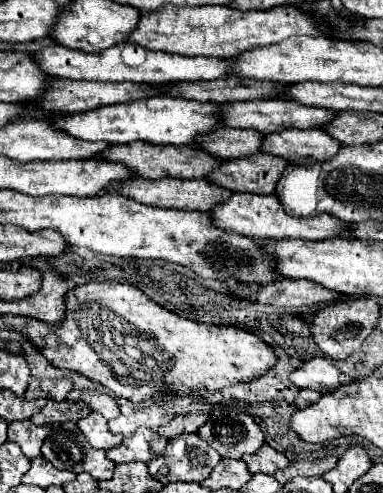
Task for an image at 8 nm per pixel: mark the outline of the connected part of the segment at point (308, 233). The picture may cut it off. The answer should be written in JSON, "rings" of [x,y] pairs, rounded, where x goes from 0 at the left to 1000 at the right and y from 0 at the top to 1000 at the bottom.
{"rings":[[[614,391],[598,408],[546,428],[561,456],[593,469],[614,469],[629,477],[671,481],[681,489],[739,489],[739,485],[864,485],[864,481],[916,481],[916,452],[890,448],[859,432],[833,432],[817,440],[765,440],[755,436],[734,408],[718,396],[666,396],[666,391]]]}

